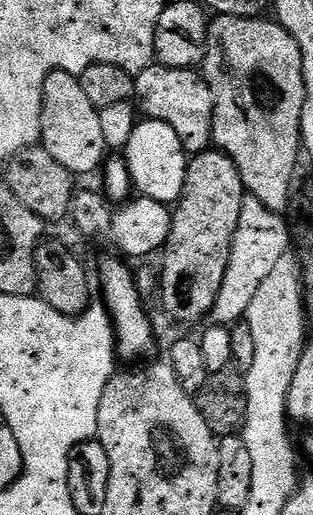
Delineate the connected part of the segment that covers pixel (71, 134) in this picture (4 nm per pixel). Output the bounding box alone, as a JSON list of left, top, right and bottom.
[41,71,108,175]

